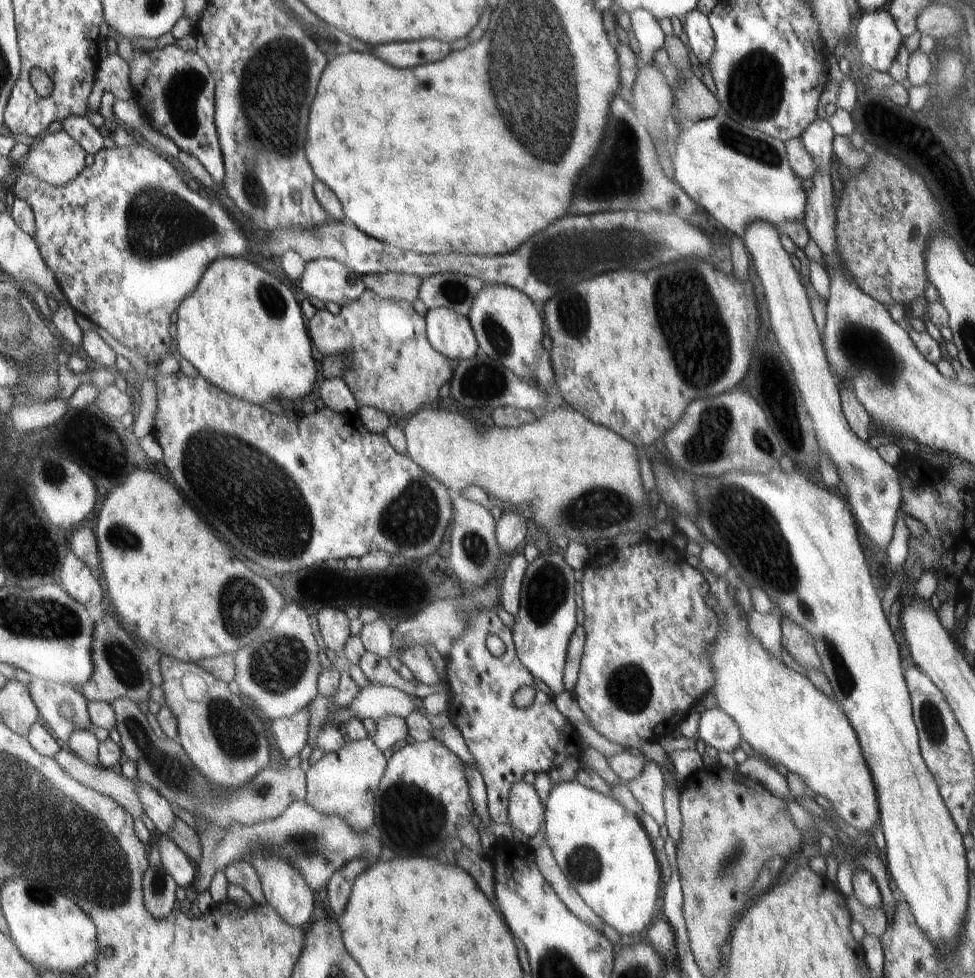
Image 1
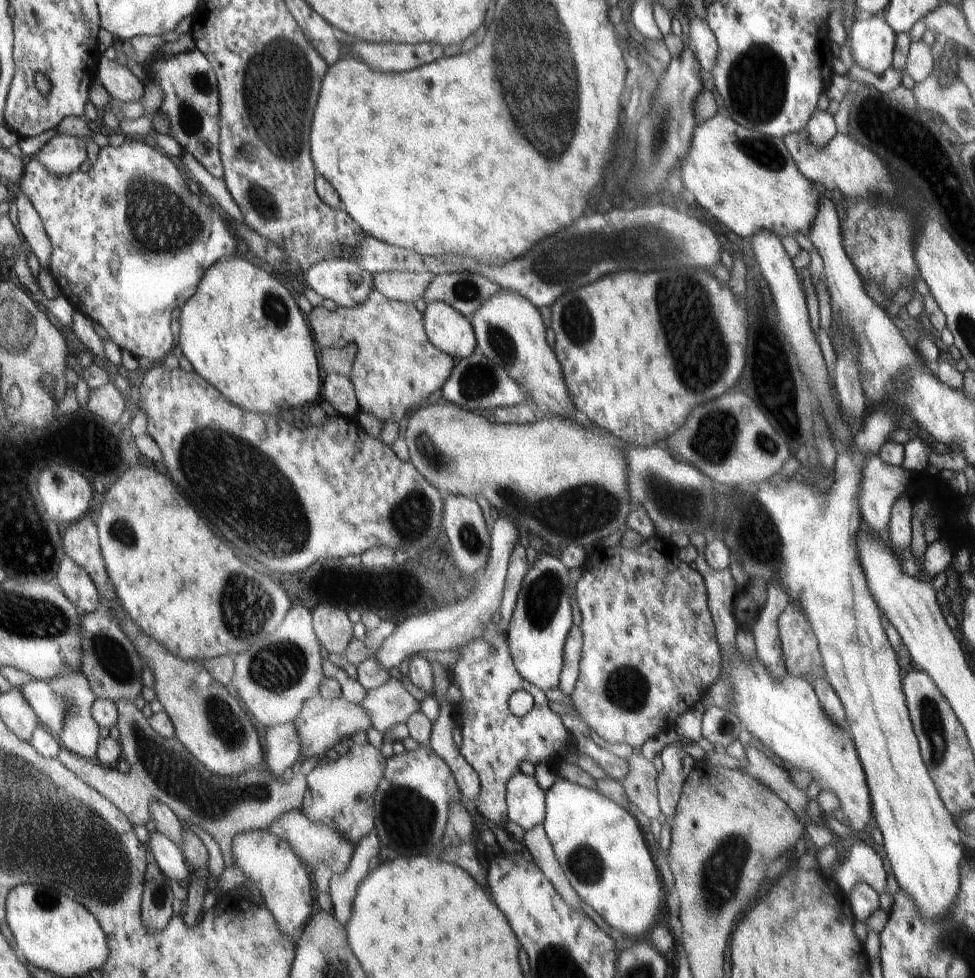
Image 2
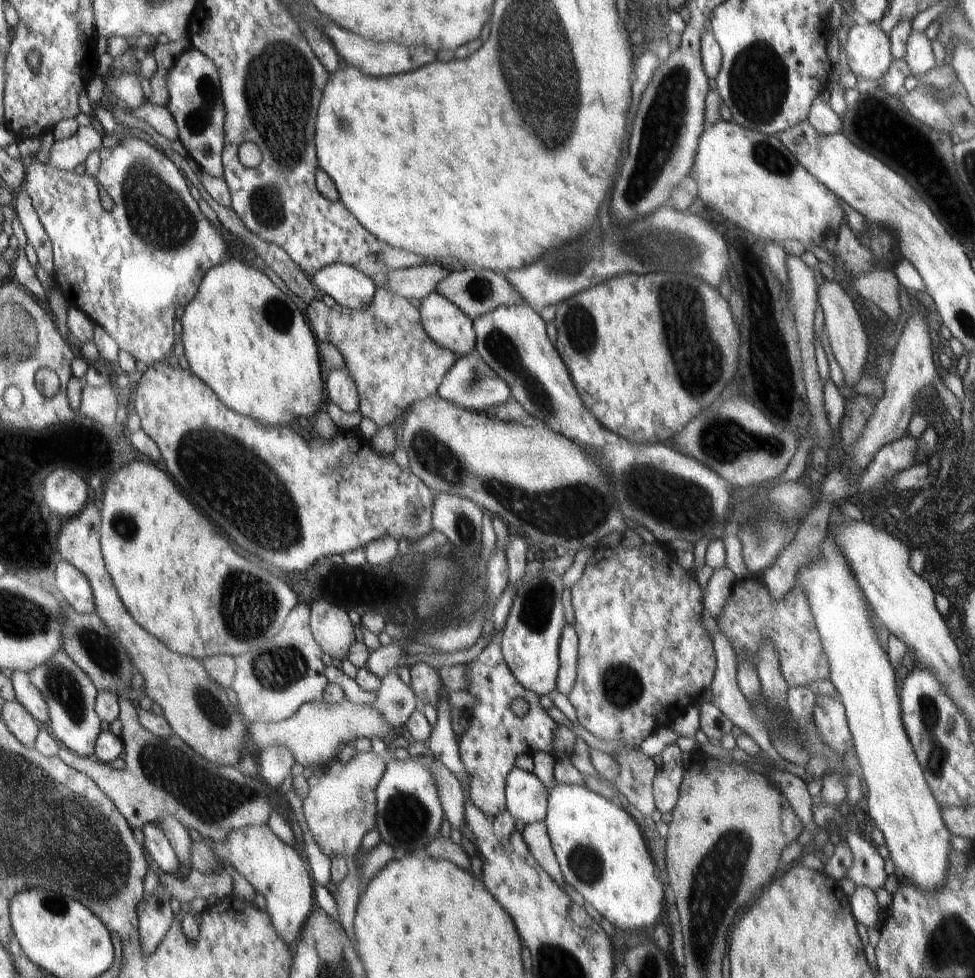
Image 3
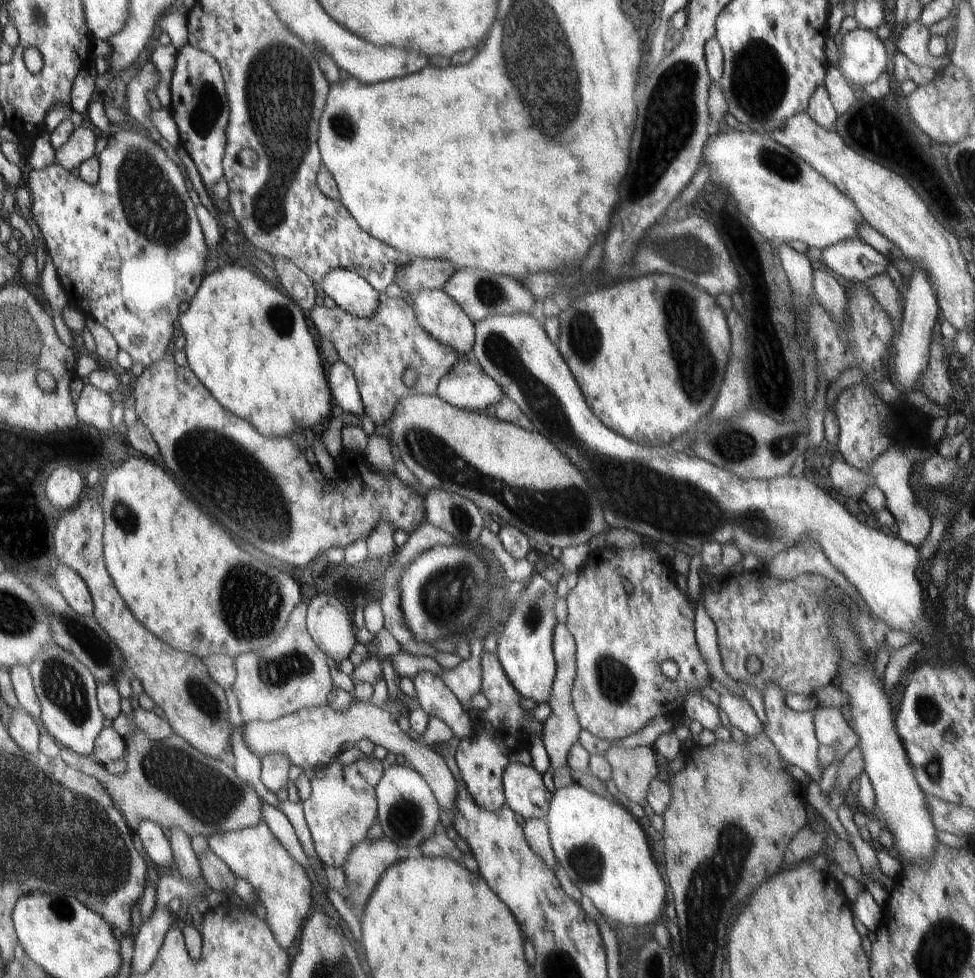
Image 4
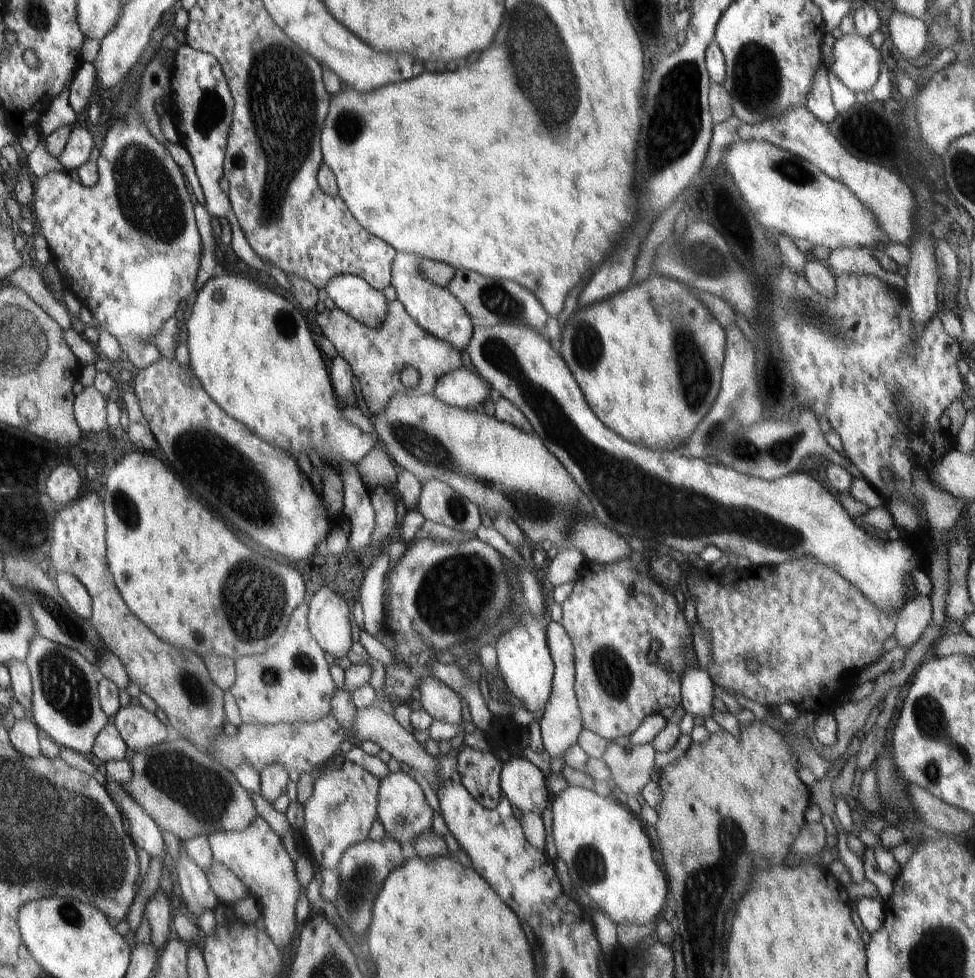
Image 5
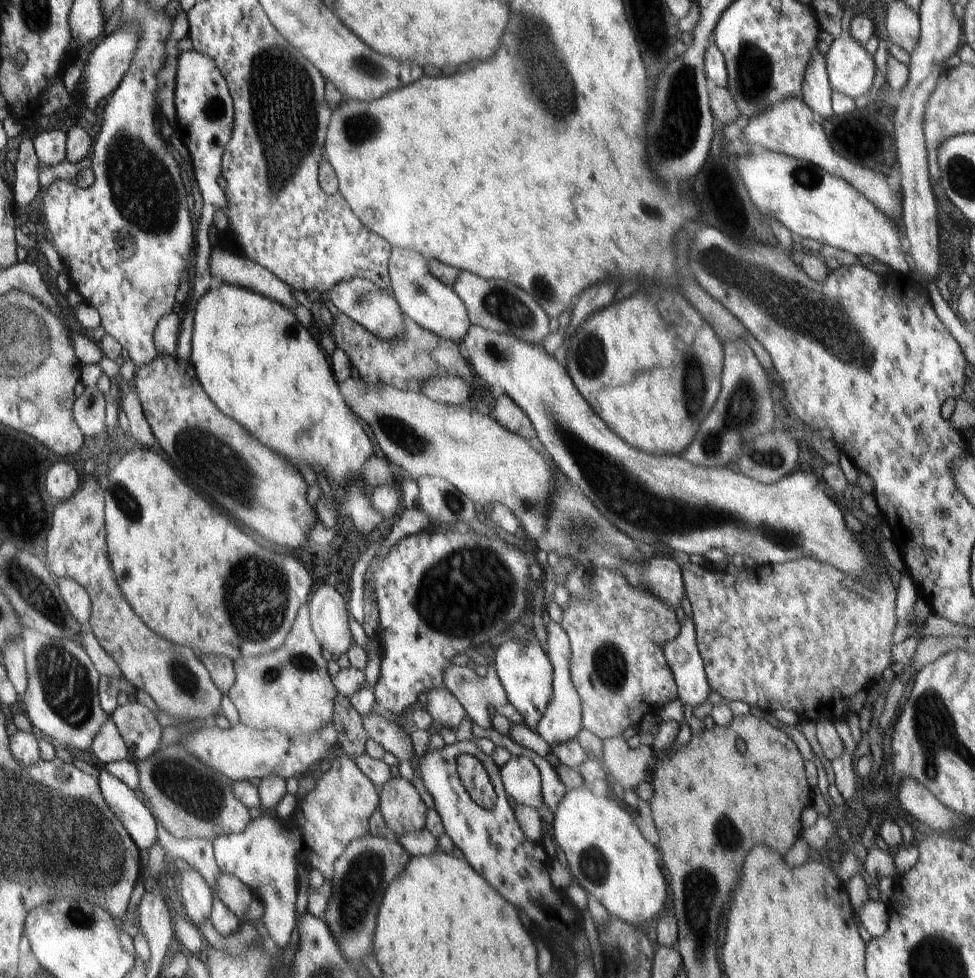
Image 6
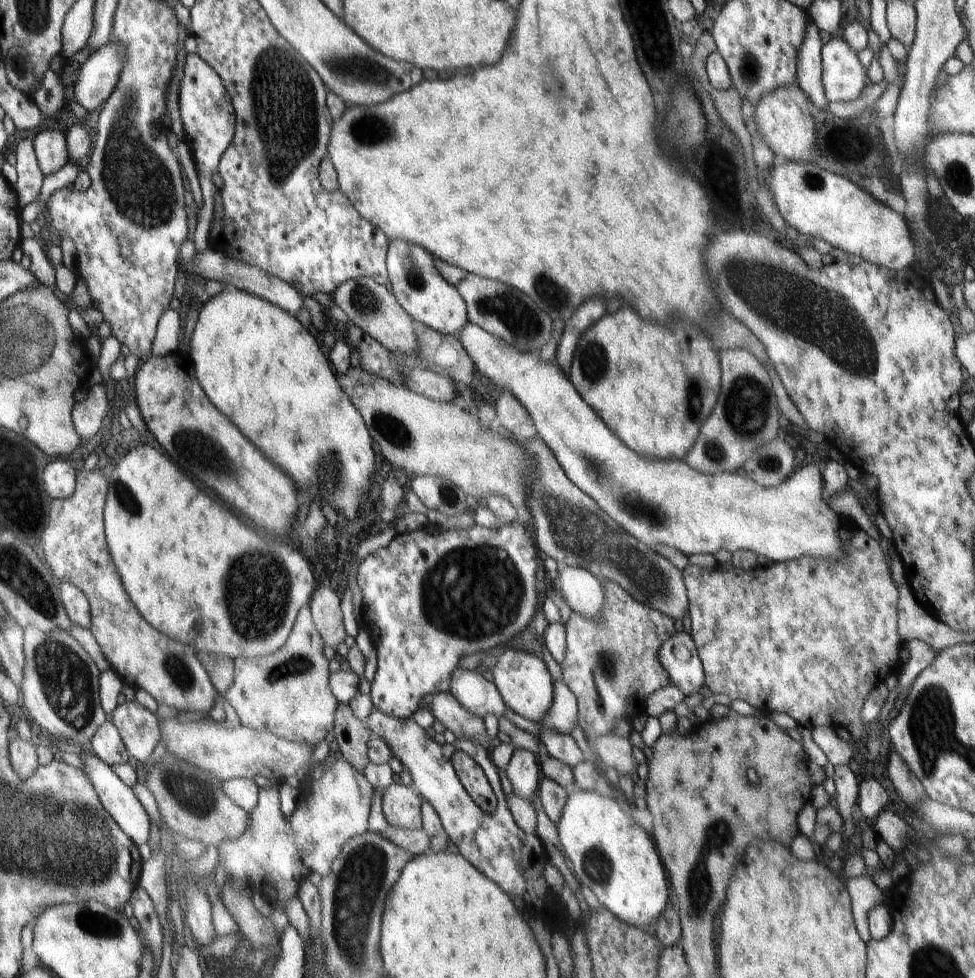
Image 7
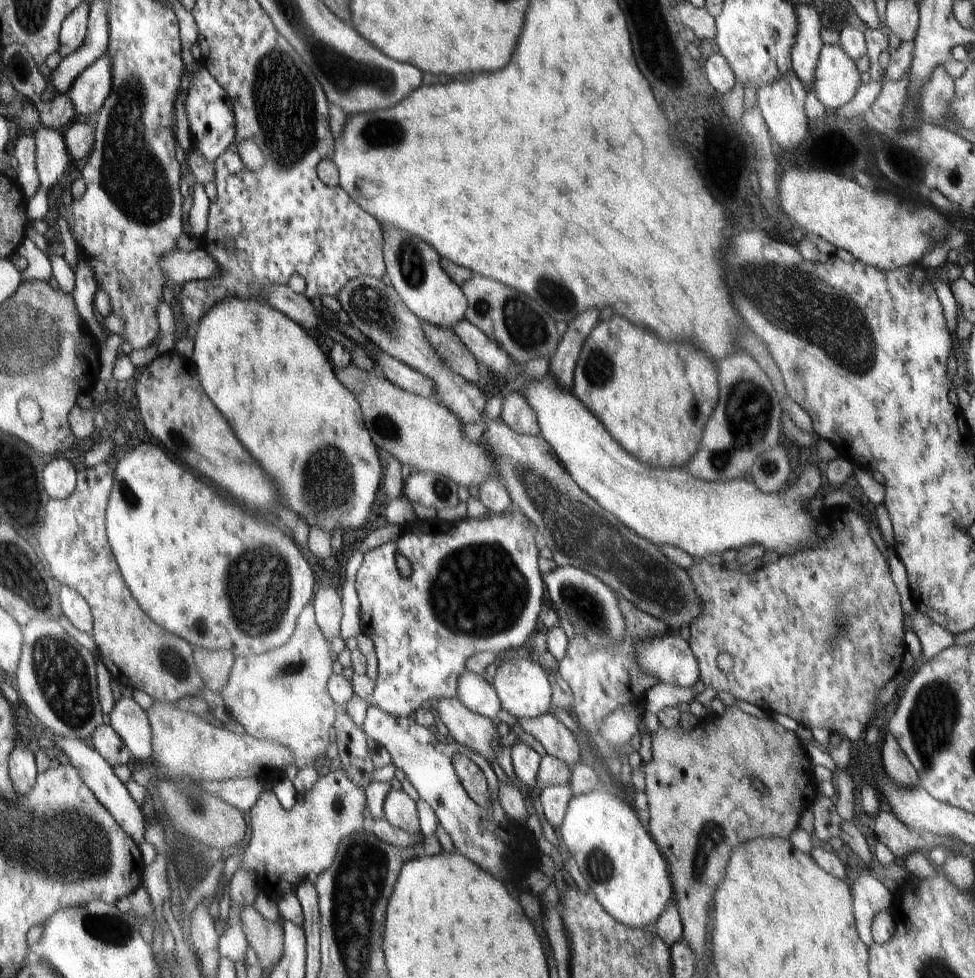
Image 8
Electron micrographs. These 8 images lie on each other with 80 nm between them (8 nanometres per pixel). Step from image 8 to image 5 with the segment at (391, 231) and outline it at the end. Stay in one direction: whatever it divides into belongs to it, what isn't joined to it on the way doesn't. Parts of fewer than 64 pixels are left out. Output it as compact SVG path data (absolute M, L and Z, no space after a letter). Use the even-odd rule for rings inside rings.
M396 253L391 267L391 284L397 292L397 300L404 305L416 324L458 350L464 350L472 338L473 324L458 299L447 288L435 285L421 275L417 255Z

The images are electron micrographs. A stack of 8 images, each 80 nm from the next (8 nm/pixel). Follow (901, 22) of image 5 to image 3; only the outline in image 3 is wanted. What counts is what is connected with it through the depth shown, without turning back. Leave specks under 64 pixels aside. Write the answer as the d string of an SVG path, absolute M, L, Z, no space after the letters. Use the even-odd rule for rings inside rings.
M911 30L907 38L903 59L911 68L912 76L916 76L916 78L932 71L937 66L929 38L916 30Z

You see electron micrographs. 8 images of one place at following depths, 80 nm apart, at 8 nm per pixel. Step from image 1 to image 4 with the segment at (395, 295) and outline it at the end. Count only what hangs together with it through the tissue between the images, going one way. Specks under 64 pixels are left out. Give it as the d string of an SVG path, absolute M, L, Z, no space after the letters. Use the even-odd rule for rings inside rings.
M415 257L402 273L397 272L396 284L406 294L422 289L441 289L457 269L444 259Z

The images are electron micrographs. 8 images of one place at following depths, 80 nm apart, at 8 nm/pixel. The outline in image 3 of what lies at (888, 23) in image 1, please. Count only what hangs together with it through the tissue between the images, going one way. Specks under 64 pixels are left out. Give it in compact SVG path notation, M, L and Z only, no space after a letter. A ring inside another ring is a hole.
M854 23L848 32L846 38L846 46L844 52L846 52L849 71L854 74L858 79L868 79L878 81L886 74L886 71L890 68L893 56L891 53L891 44L888 35L880 24L864 24L860 26Z

